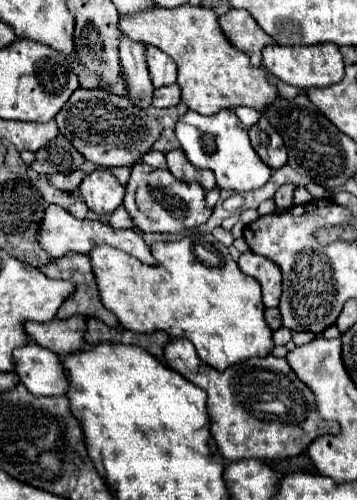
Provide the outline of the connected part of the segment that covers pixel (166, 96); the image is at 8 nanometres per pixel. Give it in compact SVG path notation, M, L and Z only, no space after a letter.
M177 83L159 87L153 93L153 107L173 107L179 101L181 101L181 89Z

